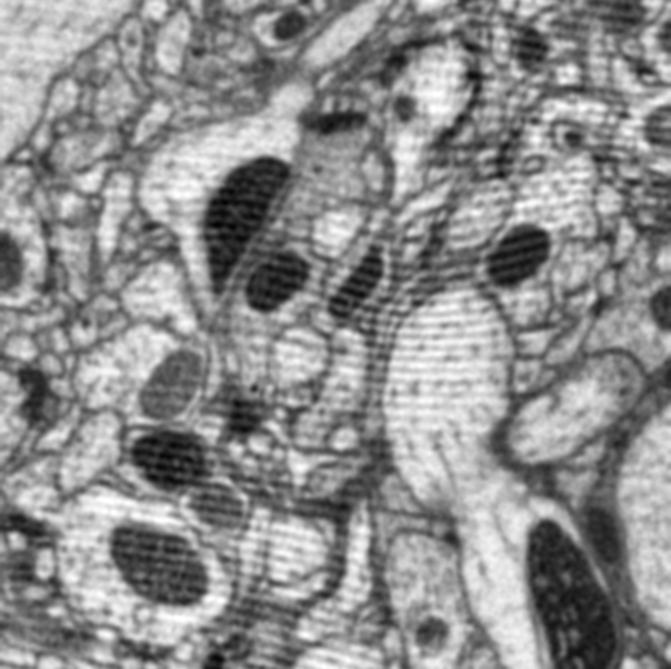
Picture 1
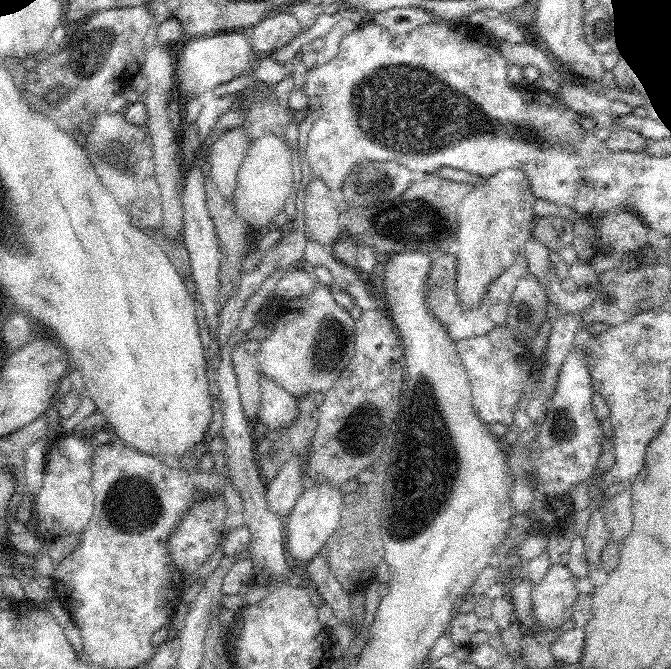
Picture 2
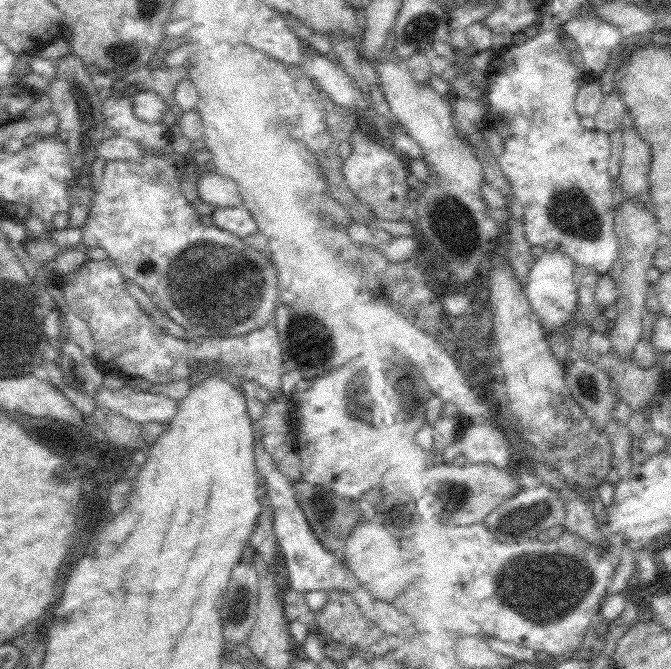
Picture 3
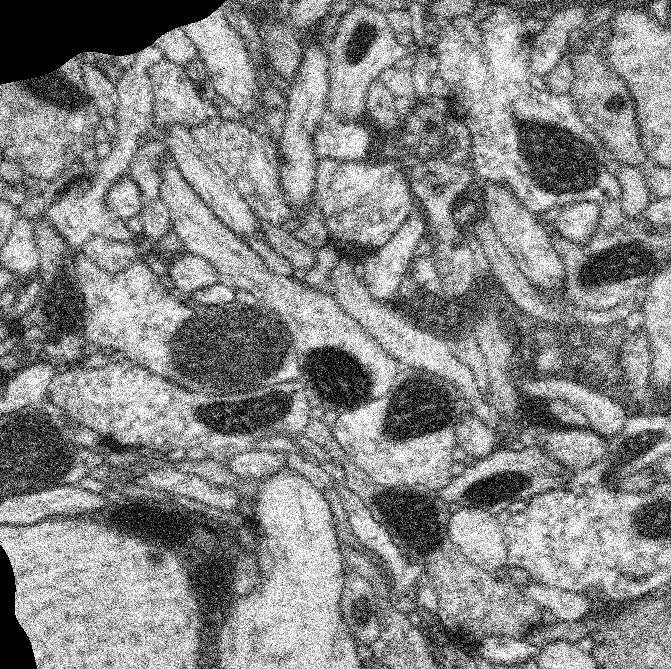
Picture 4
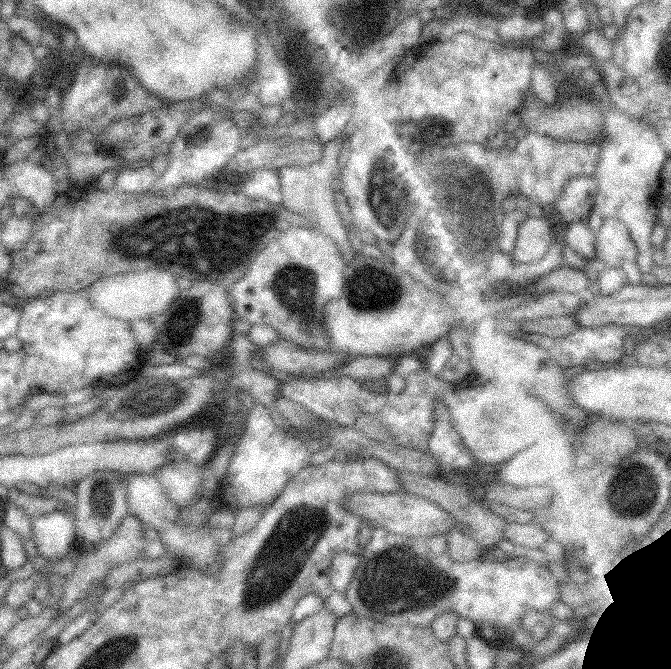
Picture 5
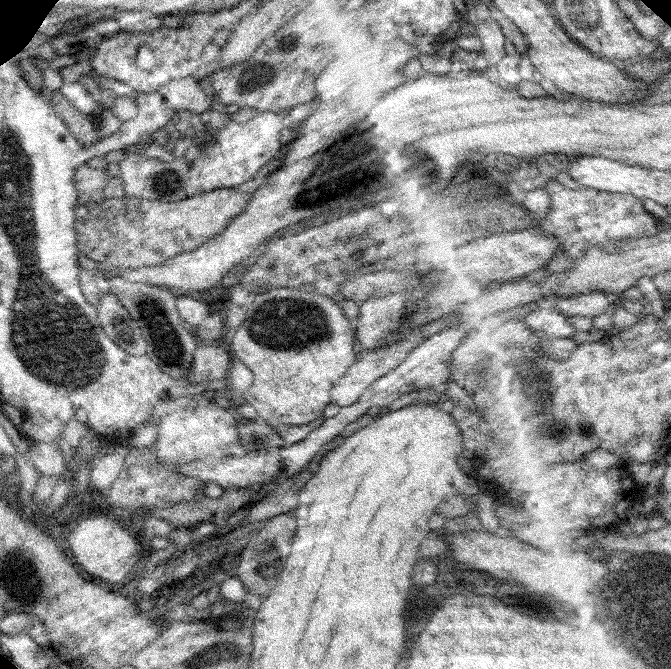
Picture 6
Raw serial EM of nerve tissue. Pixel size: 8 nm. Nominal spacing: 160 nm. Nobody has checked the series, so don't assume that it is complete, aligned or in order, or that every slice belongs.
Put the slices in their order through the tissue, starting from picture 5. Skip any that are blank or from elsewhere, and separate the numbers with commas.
5, 4, 3, 6, 2, 1

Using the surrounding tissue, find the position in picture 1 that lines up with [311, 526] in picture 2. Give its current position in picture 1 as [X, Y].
[359, 209]

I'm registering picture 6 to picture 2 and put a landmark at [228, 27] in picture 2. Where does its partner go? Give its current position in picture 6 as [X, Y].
[91, 572]

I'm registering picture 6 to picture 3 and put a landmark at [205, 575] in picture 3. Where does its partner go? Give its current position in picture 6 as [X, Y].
[313, 556]

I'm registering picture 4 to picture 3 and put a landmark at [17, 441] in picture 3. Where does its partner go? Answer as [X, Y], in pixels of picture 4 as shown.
[88, 536]

